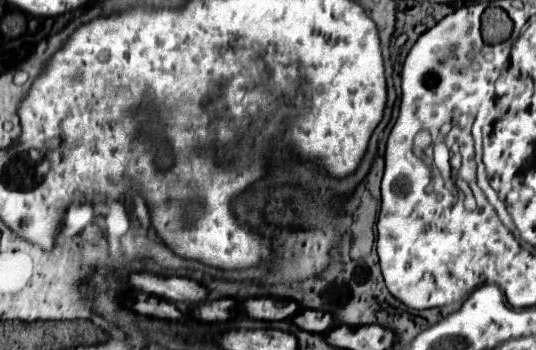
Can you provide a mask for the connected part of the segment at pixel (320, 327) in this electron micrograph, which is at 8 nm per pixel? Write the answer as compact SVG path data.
M300 310L290 320L298 328L308 330L308 332L316 332L316 334L324 334L324 332L328 332L328 330L334 328L334 318L330 314L316 312L316 310Z

